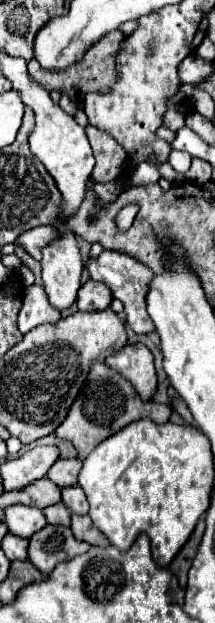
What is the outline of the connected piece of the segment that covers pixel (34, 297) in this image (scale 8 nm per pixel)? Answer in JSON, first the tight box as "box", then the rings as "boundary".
{"box":[19,286,61,334],"boundary":[[[29,286],[23,292],[23,308],[19,312],[19,330],[21,334],[27,334],[29,330],[33,330],[39,324],[53,324],[61,318],[61,312],[57,308],[53,308],[47,300],[47,294],[43,290],[43,286]]]}

